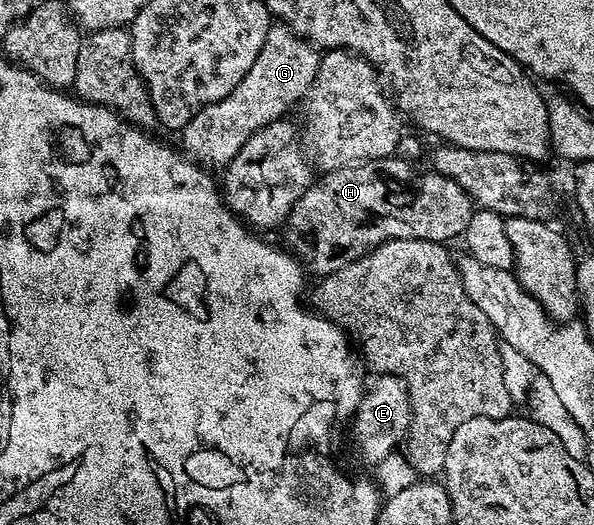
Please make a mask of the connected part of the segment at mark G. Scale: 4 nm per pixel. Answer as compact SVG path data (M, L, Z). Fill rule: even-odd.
M275 23L268 30L268 38L264 38L264 46L260 46L260 54L256 54L256 62L252 62L252 70L240 78L236 90L220 98L220 102L204 106L192 122L182 127L181 151L194 163L211 169L221 169L229 164L232 158L236 158L240 146L244 146L256 130L285 117L286 111L305 97L312 86L312 78L316 78L319 59L319 49L310 41L297 36L285 24Z

